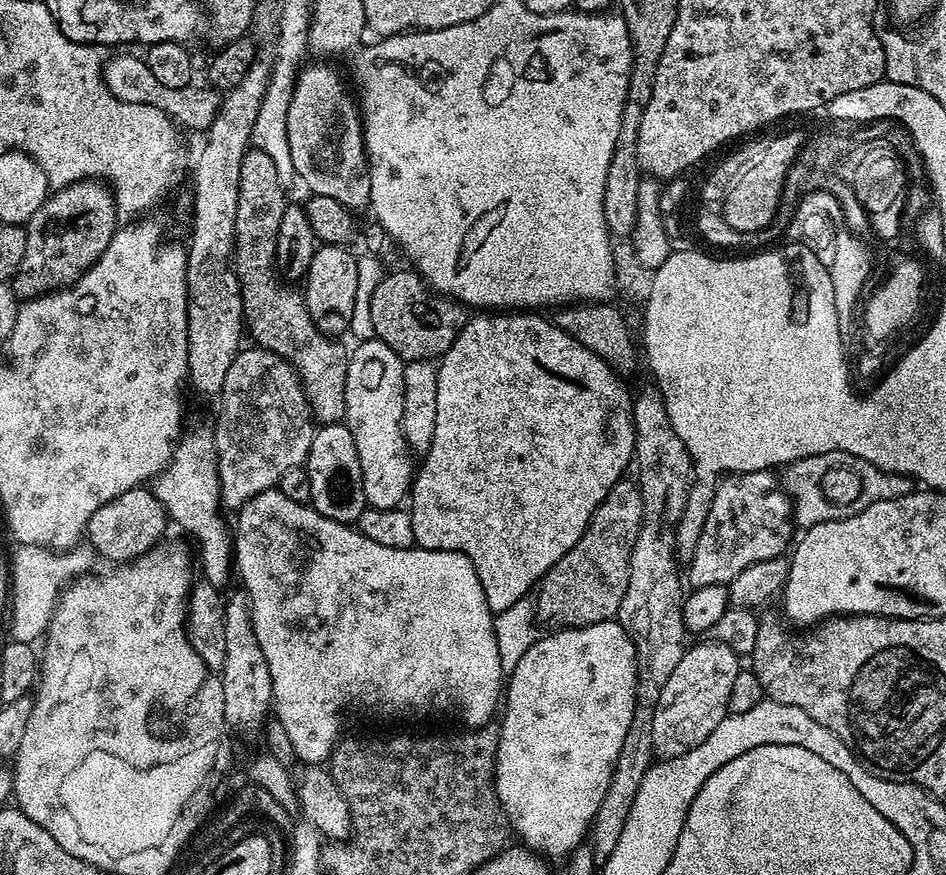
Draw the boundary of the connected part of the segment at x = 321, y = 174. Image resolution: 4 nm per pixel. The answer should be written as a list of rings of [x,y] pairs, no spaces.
[[[309,63],[299,71],[290,102],[289,117],[286,118],[286,130],[293,155],[293,168],[300,180],[309,188],[308,192],[334,198],[342,206],[357,210],[367,209],[370,198],[370,174],[368,173],[368,155],[364,152],[364,125],[355,95],[348,93],[349,85],[331,68],[331,63]]]

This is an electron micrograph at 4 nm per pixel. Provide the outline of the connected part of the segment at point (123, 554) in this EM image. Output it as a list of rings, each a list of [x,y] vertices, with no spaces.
[[[151,487],[131,488],[110,502],[98,506],[94,514],[90,514],[86,529],[86,540],[100,556],[112,562],[136,560],[149,549],[155,547],[164,537],[164,527],[169,527],[170,517],[164,504],[152,492]]]

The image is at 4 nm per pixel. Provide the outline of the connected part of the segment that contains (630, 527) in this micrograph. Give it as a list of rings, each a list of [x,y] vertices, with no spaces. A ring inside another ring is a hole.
[[[622,478],[603,499],[582,538],[544,575],[534,596],[534,619],[548,630],[581,628],[616,620],[630,577],[630,556],[641,522],[644,503],[639,485]]]

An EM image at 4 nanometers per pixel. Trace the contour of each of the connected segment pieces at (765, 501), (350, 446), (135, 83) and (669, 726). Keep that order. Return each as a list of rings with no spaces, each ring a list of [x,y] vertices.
[[[775,471],[734,472],[725,475],[714,494],[697,550],[692,560],[686,564],[687,583],[689,580],[692,588],[715,584],[726,586],[734,577],[742,574],[746,566],[754,566],[754,562],[766,562],[766,558],[785,555],[793,539],[792,532],[792,502]]]
[[[347,423],[320,424],[313,431],[307,468],[307,499],[312,509],[339,524],[355,525],[365,510],[366,501],[362,490],[362,466],[358,466],[358,446],[354,446],[354,434],[350,434]]]
[[[120,54],[114,58],[109,57],[105,61],[102,75],[108,92],[119,101],[130,102],[134,105],[154,106],[171,117],[182,128],[184,126],[190,130],[199,130],[199,132],[204,132],[211,126],[223,100],[221,91],[204,84],[202,86],[191,84],[180,89],[161,85],[156,77],[152,76],[152,71],[148,68],[145,59],[139,55],[136,57],[130,54]]]
[[[696,644],[685,651],[682,662],[674,666],[673,674],[662,687],[654,708],[652,744],[655,757],[678,758],[699,744],[729,715],[730,689],[742,670],[741,657],[725,644]]]

